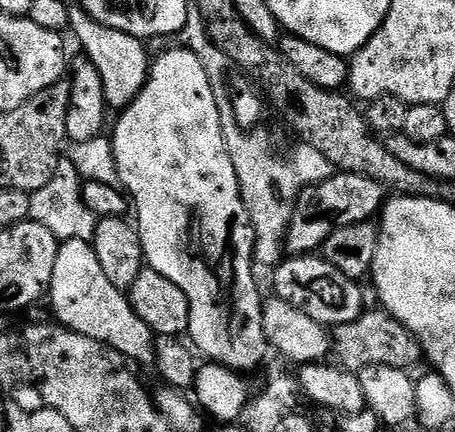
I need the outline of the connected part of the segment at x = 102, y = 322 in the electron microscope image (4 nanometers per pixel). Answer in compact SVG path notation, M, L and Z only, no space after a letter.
M69 239L60 243L47 300L51 302L54 319L64 328L109 345L136 365L154 367L154 332L138 318L124 291L109 282L90 241Z

